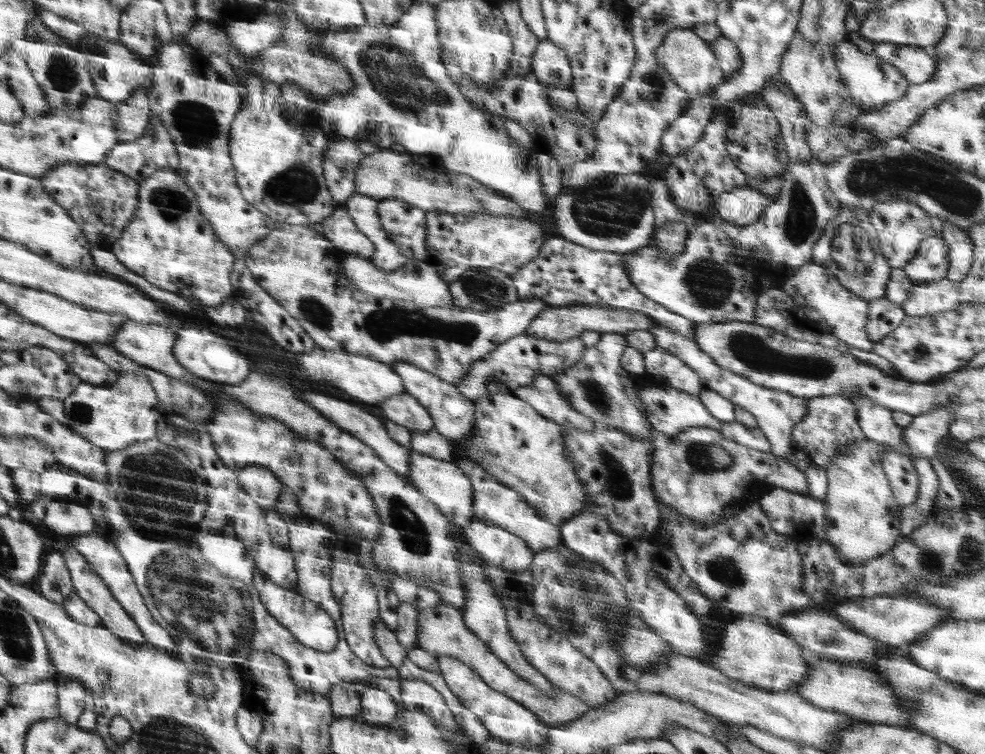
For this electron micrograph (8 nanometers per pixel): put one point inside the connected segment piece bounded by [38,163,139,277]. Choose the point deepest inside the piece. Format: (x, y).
(103, 201)

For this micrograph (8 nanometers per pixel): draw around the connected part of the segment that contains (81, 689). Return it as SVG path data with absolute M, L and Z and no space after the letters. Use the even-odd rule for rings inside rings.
M57 673L54 680L57 682L60 695L61 719L76 725L84 710L86 688L80 681L67 679L62 673Z

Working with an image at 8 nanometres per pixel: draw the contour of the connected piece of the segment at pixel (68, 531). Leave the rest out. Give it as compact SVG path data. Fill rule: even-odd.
M54 500L52 504L48 504L43 521L52 532L64 536L93 533L97 527L88 508L76 506L76 503L66 504L64 500Z

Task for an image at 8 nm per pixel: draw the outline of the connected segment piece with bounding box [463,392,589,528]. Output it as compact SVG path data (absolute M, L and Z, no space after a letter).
M512 392L487 394L476 401L476 432L463 446L470 459L484 467L499 483L519 491L554 526L561 528L586 512L589 498L565 449L562 426L538 414L529 402Z

